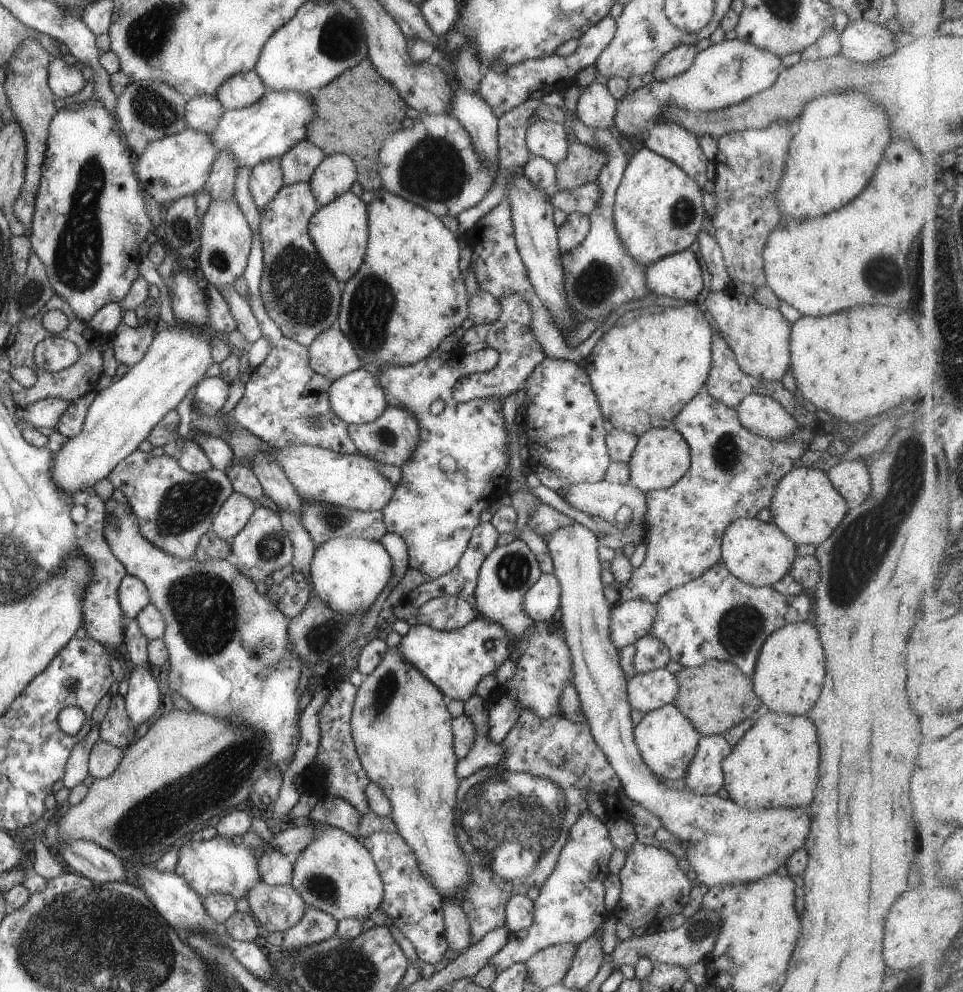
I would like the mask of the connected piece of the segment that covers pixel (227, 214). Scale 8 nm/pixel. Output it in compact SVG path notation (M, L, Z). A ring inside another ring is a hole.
M235 198L226 200L226 202L211 200L209 208L201 221L201 235L196 243L200 250L198 256L200 270L204 273L209 285L214 286L214 288L228 286L236 278L242 276L245 271L252 244L250 224L248 224L248 220L240 210Z

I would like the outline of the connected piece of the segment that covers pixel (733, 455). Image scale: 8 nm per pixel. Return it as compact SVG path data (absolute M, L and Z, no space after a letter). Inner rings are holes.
M698 392L694 398L684 408L682 412L676 416L672 426L686 439L688 446L691 450L691 465L688 468L688 472L670 488L660 489L660 490L651 490L645 492L646 506L648 506L648 512L646 512L646 518L644 518L644 530L645 537L644 543L647 546L647 555L646 560L642 563L642 566L639 566L637 569L632 571L632 576L630 576L630 582L626 584L626 588L620 590L619 594L621 600L642 600L650 602L650 604L656 604L666 592L670 589L682 586L687 582L690 582L692 579L698 578L701 574L704 574L706 570L710 570L714 564L721 562L721 544L722 536L724 536L724 531L734 520L738 518L754 518L757 516L760 510L770 506L772 502L772 496L774 496L774 490L778 486L778 482L785 475L788 474L793 469L794 460L798 460L803 453L807 450L804 440L809 442L813 440L814 437L824 433L827 430L825 425L817 426L802 426L796 428L788 438L784 440L768 440L767 438L762 438L757 434L752 434L741 422L739 419L738 411L734 408L731 408L725 404L722 404L722 401L713 398L707 392Z

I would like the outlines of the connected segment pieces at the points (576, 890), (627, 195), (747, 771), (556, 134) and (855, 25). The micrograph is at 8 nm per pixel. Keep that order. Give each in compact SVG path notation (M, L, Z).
M587 807L570 829L568 840L556 862L556 868L540 887L540 896L533 900L532 924L524 930L519 930L517 934L512 934L508 944L488 960L488 965L500 974L516 962L527 961L543 948L560 943L579 945L588 936L601 930L608 920L604 880L612 872L608 863L614 850L615 846L605 826L605 820L600 820Z
M642 147L630 153L614 198L614 224L630 258L641 266L688 249L704 230L703 189L666 157Z
M766 711L744 738L732 747L732 752L724 758L724 788L736 804L749 809L804 808L814 798L814 786L818 780L818 742L816 728L808 718L800 715L785 715Z
M544 119L530 125L526 144L532 156L543 157L553 164L566 158L569 148L564 124Z
M866 19L850 21L839 37L840 53L859 63L880 60L896 50L894 34L885 26Z

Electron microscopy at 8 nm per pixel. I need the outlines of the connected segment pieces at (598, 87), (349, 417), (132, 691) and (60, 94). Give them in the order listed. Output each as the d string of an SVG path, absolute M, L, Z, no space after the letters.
M594 80L579 96L576 114L580 122L594 130L612 129L618 101L608 91L605 81Z
M362 368L349 370L346 376L333 380L328 396L335 416L348 424L372 422L389 405L377 377Z
M140 664L132 672L127 672L126 677L129 689L125 696L126 712L134 726L138 727L160 706L162 696L158 684L152 676L152 666Z
M60 56L49 64L48 84L56 99L62 100L78 94L86 86L87 81L82 75L81 65L68 64Z

